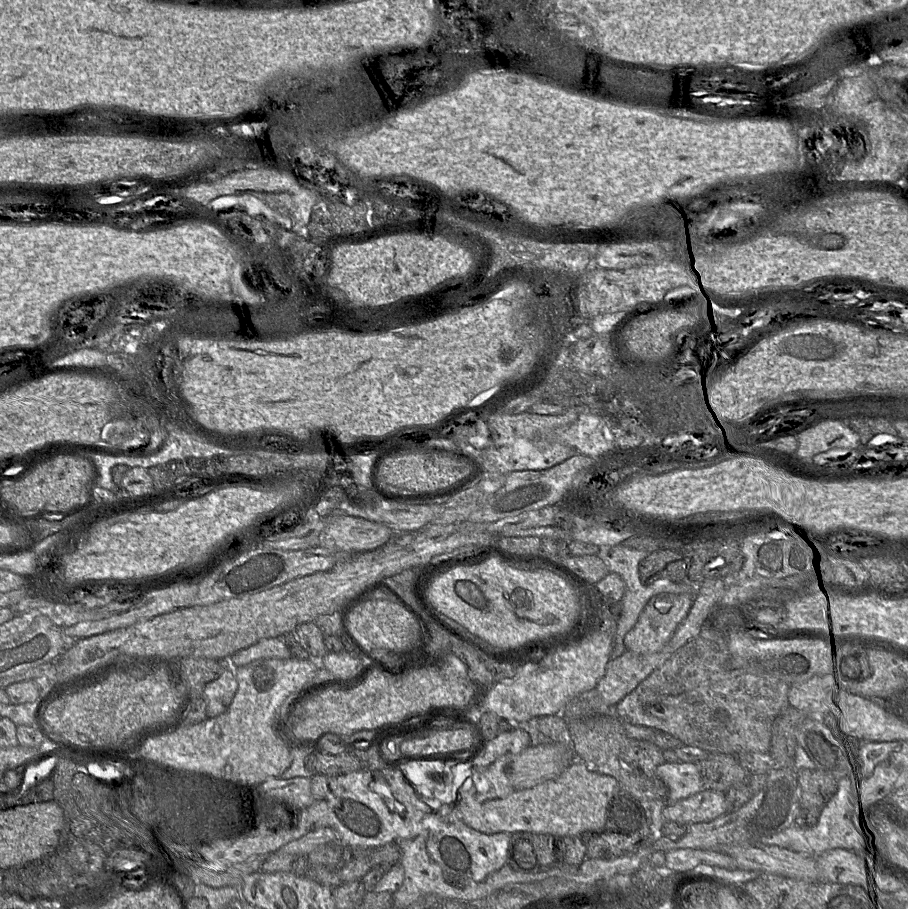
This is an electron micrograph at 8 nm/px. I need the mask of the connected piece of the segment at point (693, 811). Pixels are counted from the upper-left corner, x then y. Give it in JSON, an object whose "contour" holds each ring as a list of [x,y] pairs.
{"contour":[[[705,790],[687,799],[668,804],[662,811],[666,822],[684,826],[708,823],[725,814],[725,794]]]}

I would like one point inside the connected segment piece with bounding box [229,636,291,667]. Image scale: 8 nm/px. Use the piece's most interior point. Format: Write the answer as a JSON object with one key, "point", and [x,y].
{"point":[275,647]}

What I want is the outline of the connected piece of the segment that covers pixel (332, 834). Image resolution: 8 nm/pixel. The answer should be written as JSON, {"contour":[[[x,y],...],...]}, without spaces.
{"contour":[[[321,827],[299,839],[290,841],[271,853],[262,864],[261,872],[294,873],[297,876],[308,877],[331,888],[336,888],[346,882],[362,880],[368,892],[373,891],[374,885],[382,878],[387,868],[390,867],[371,868],[368,849],[354,848],[342,844],[335,830],[331,827]]]}

